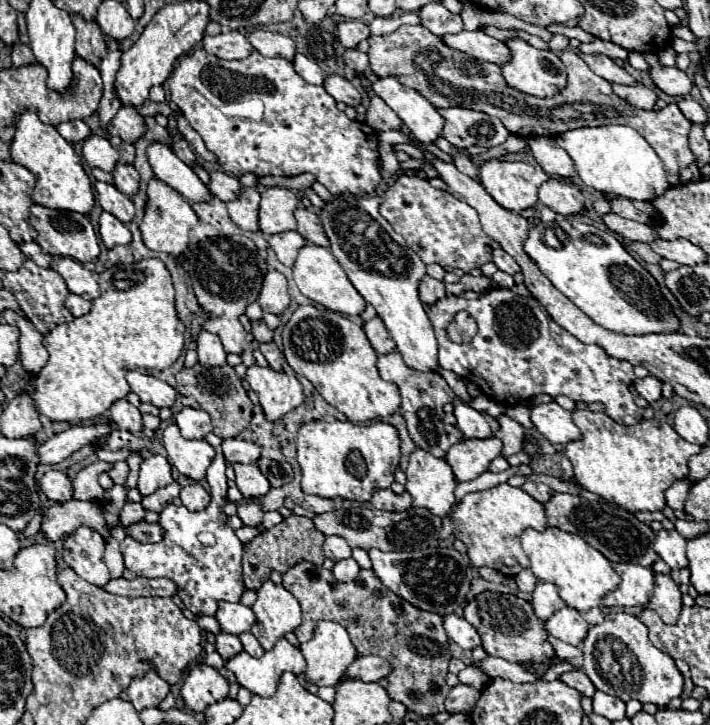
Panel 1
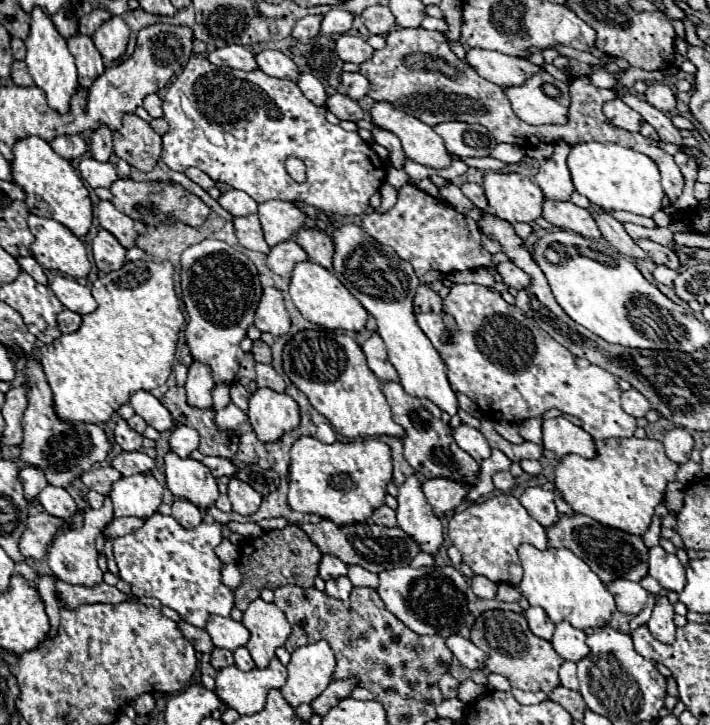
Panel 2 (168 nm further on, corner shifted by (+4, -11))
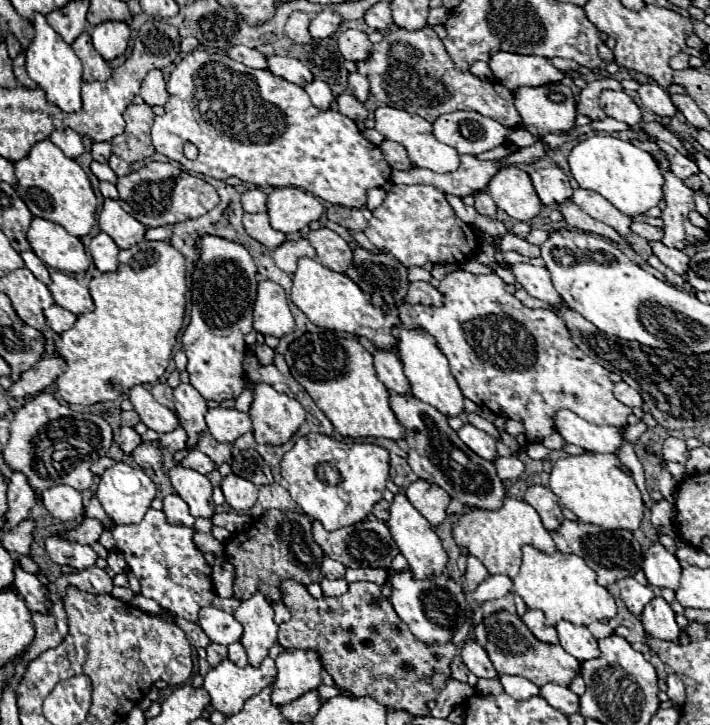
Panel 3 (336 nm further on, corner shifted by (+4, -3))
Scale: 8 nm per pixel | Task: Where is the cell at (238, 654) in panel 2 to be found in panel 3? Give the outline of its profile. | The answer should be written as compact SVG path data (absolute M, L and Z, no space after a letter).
M232 643L232 645L228 647L228 659L230 659L232 663L236 663L238 667L246 667L246 665L248 665L248 655L246 655L242 643Z

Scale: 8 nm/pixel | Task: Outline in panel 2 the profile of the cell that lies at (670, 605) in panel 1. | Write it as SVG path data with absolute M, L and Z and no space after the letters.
M658 597L654 609L652 609L652 617L646 623L646 627L650 629L650 633L662 641L662 643L672 643L676 637L676 625L674 625L674 609L668 601L668 597Z

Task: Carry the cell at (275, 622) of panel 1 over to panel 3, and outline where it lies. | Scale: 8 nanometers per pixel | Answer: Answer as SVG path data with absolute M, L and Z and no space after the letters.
M254 593L250 599L240 603L234 617L244 627L240 641L248 653L248 663L252 667L260 667L278 637L278 623L274 621L272 605L262 593Z

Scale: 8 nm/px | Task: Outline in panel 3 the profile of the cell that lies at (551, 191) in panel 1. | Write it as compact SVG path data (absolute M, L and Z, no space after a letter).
M564 201L558 209L564 217L564 221L574 227L574 229L580 229L580 231L588 231L588 233L596 233L596 235L602 235L602 237L608 237L616 243L622 243L622 245L628 245L628 241L624 237L620 237L610 225L602 223L602 221L596 221L592 219L588 213L584 213L576 203L572 201Z

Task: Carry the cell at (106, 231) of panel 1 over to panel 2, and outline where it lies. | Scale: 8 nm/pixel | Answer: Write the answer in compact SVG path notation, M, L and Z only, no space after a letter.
M100 229L98 235L94 237L92 253L94 253L94 263L102 273L120 269L126 263L126 249L116 241L112 233L104 229Z

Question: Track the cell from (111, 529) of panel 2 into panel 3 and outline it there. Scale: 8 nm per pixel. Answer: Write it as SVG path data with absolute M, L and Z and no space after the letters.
M84 517L84 519L82 519L82 523L80 523L76 529L68 531L66 535L68 535L70 539L80 541L80 543L88 543L88 545L92 545L92 543L96 543L96 541L98 541L98 537L102 535L102 531L104 531L102 521Z

